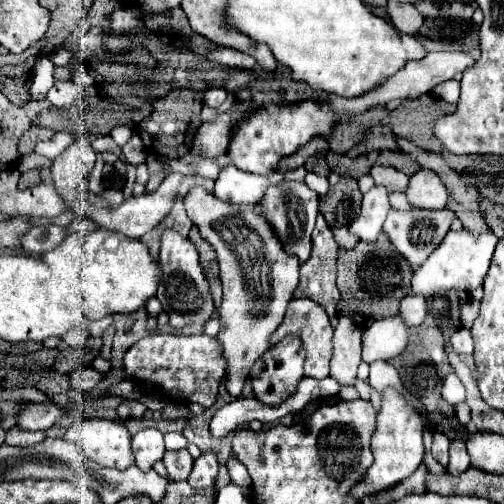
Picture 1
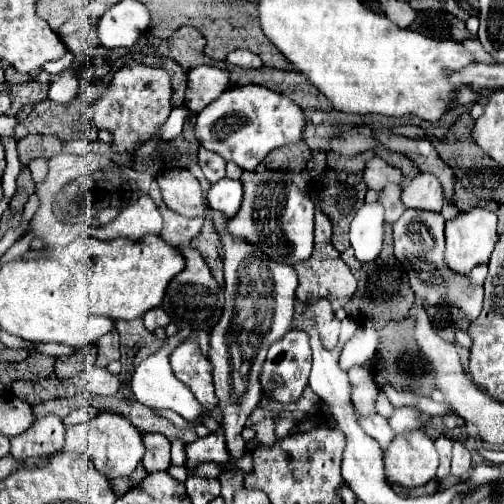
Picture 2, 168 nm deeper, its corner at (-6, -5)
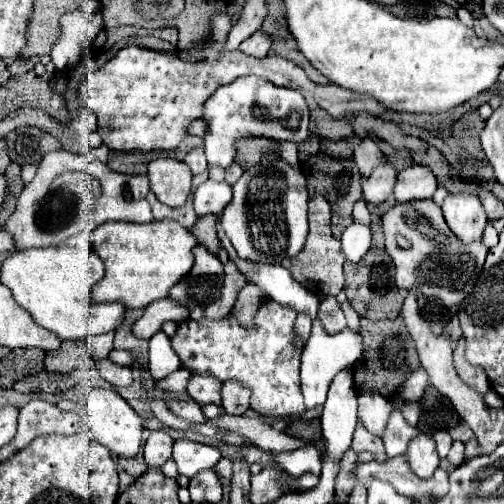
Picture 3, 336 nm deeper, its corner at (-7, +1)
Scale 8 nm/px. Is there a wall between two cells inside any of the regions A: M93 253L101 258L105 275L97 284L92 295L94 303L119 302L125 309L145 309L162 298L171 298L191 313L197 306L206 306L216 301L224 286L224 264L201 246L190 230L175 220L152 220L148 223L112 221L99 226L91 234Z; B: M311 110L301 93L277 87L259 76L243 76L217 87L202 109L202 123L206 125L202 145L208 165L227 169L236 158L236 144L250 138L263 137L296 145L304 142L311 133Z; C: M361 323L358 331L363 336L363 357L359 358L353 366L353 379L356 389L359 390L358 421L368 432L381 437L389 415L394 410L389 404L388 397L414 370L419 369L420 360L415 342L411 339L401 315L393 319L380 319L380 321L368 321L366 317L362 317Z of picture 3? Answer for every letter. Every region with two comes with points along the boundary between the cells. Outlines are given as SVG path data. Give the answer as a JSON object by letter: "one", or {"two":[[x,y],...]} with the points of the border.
{"A":{"two":[[198,243],[192,249],[192,266],[169,290],[168,297]]},"B":"one","C":{"two":[[359,390],[374,388],[387,397]]}}

